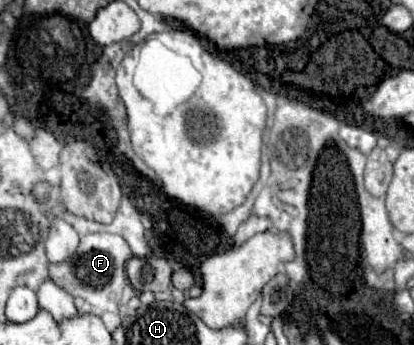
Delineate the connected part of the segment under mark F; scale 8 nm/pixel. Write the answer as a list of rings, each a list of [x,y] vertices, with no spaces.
[[[91,233],[83,235],[81,243],[75,251],[75,255],[63,263],[49,263],[49,279],[57,283],[61,289],[65,289],[73,297],[81,297],[93,307],[95,315],[101,315],[105,311],[117,313],[123,287],[127,283],[125,263],[131,259],[131,249],[127,241],[119,235],[111,233]]]

